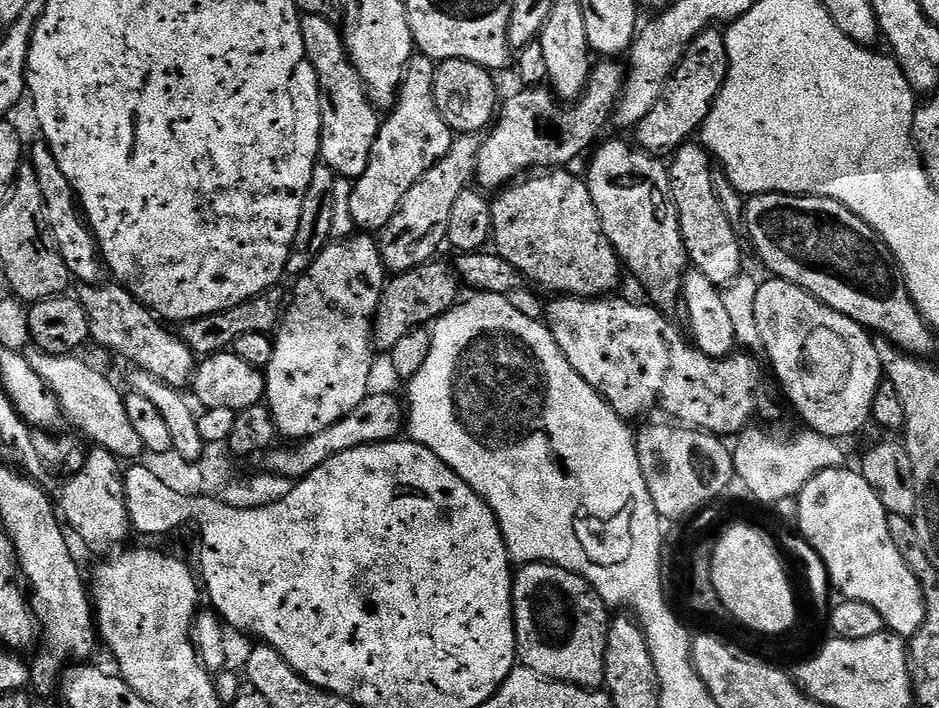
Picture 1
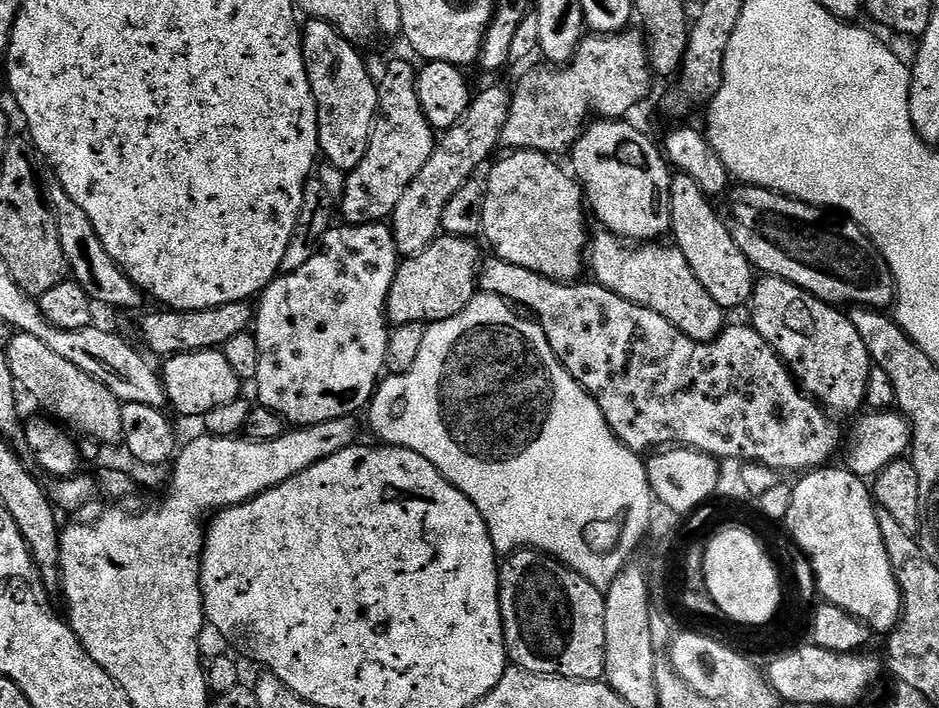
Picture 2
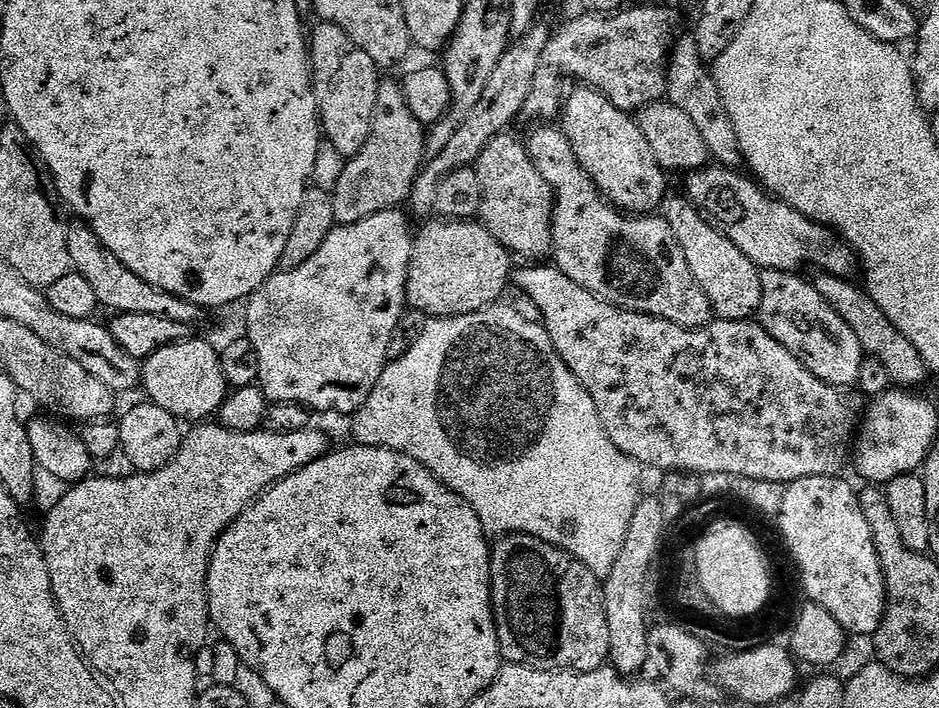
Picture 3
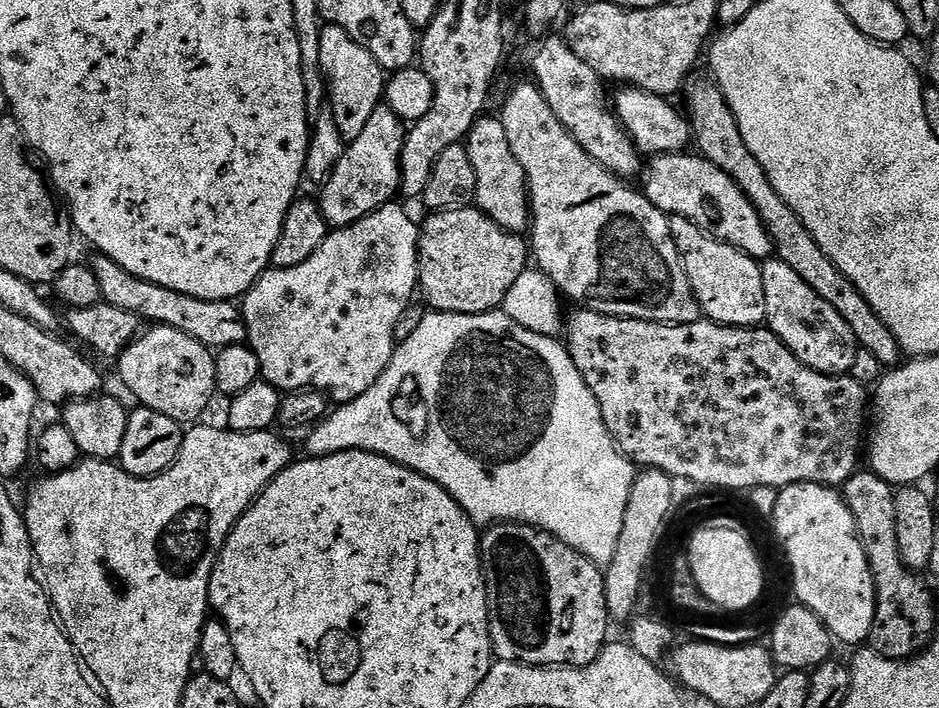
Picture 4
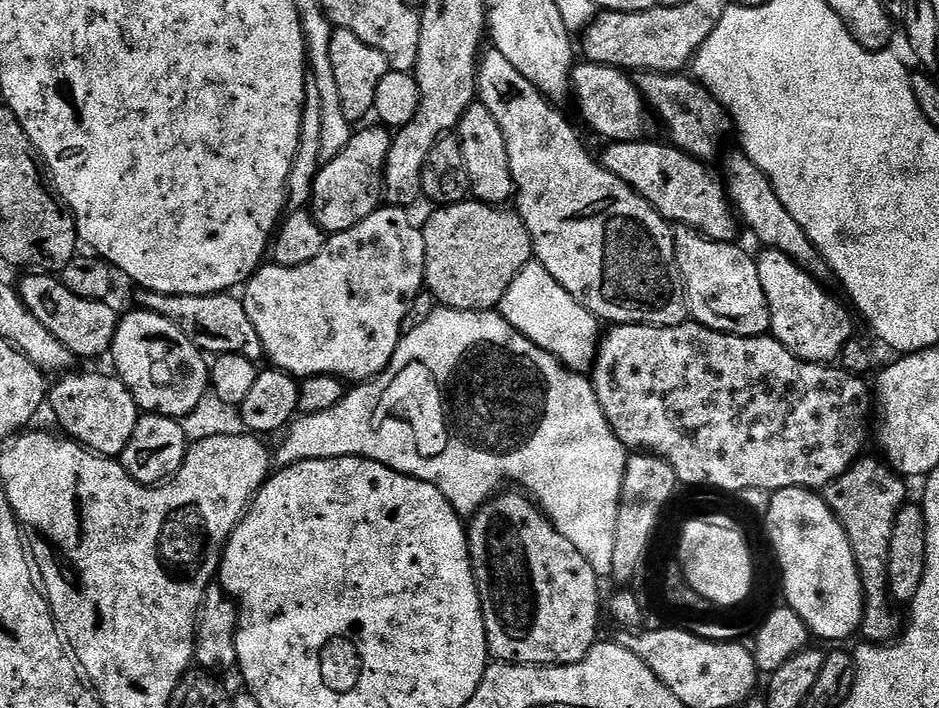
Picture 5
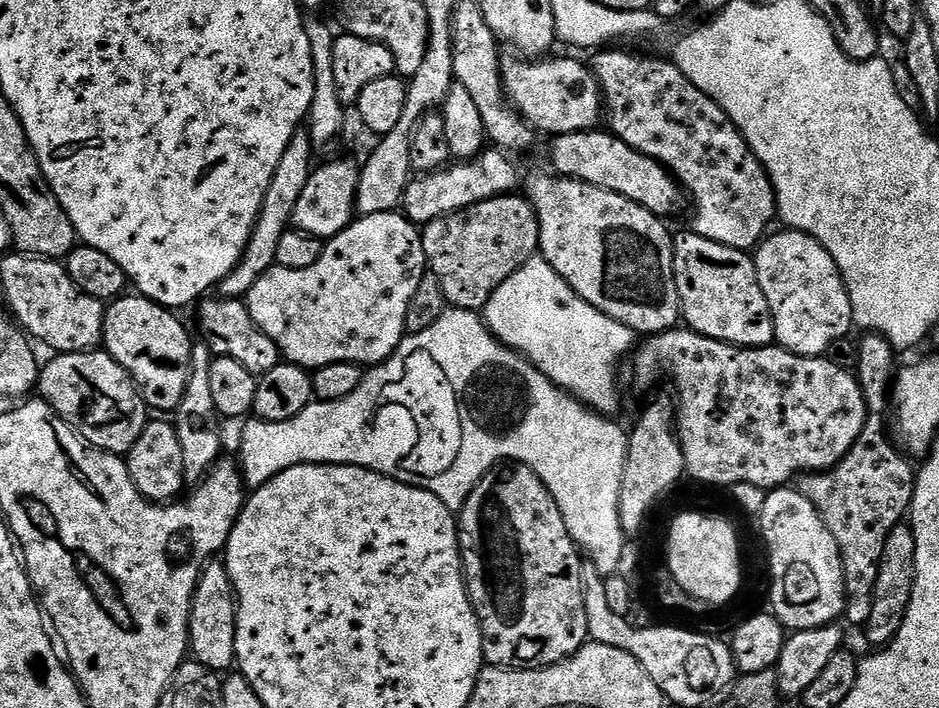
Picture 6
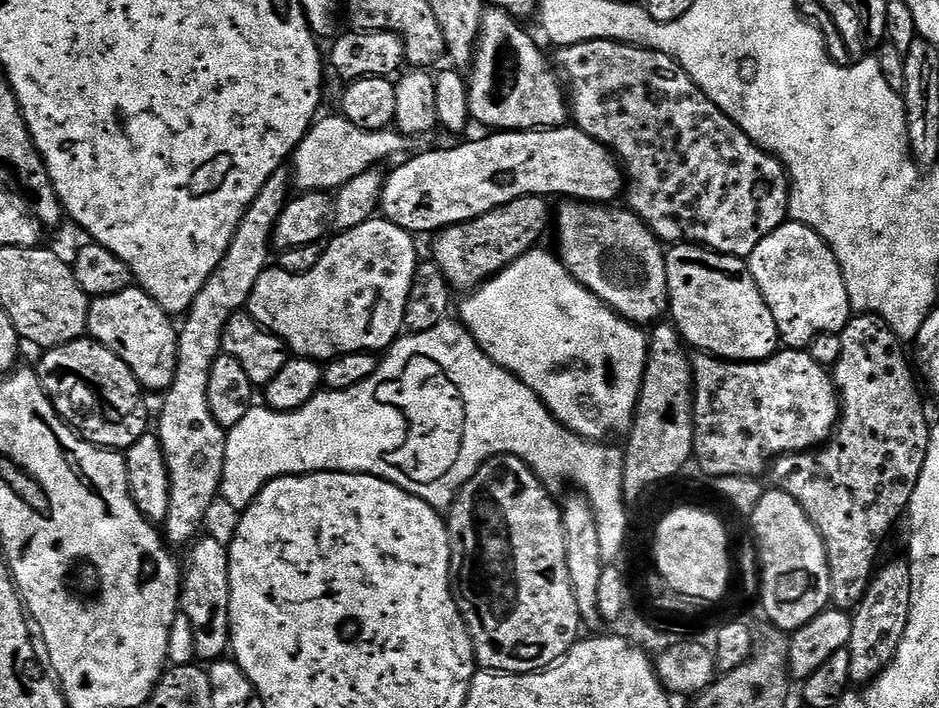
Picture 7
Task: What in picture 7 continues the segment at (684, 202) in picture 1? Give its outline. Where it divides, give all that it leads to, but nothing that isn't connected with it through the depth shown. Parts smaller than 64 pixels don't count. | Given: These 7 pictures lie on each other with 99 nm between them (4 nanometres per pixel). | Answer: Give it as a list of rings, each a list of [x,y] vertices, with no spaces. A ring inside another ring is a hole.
[[[673,243],[666,252],[666,278],[670,320],[689,349],[717,356],[719,360],[765,360],[781,347],[774,314],[770,314],[770,306],[766,306],[766,298],[762,298],[758,282],[754,282],[741,257],[727,256],[698,244]]]

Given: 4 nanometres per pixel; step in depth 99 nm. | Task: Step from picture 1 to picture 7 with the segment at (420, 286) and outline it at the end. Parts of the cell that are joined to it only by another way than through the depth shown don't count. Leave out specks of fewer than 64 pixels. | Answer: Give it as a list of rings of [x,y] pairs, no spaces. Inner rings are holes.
[[[523,196],[501,208],[490,210],[473,220],[452,224],[435,233],[431,259],[442,270],[448,287],[460,294],[468,294],[491,280],[528,252],[550,228],[549,201],[543,196]]]

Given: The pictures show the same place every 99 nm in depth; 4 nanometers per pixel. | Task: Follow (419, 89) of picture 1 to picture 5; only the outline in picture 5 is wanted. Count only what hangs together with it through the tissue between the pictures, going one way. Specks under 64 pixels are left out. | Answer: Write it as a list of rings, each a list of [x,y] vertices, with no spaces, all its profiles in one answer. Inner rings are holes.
[[[383,126],[375,127],[361,127],[353,131],[350,142],[346,142],[346,150],[342,150],[338,158],[323,161],[319,174],[314,178],[310,211],[318,226],[322,226],[326,233],[350,230],[358,226],[358,222],[370,218],[370,214],[374,214],[381,207],[384,167],[393,133]]]

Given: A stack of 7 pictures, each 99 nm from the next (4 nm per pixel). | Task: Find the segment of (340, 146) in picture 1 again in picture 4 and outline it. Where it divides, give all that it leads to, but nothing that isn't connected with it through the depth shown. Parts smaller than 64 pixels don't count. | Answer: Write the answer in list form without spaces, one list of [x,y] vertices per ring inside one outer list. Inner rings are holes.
[[[325,23],[321,27],[322,34],[322,74],[328,84],[327,105],[334,110],[334,120],[338,122],[338,130],[345,142],[350,142],[362,134],[362,130],[370,122],[374,110],[386,96],[386,73],[384,67],[366,50],[366,46],[358,46],[342,26]]]

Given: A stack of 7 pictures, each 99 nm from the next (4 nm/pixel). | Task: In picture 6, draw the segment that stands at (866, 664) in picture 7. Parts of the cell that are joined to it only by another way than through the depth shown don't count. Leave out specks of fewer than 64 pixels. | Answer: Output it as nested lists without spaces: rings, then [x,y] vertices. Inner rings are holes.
[[[900,523],[890,530],[890,538],[886,538],[886,547],[882,550],[882,562],[878,570],[878,582],[874,582],[874,598],[870,606],[870,618],[862,625],[862,632],[872,646],[889,644],[902,630],[902,622],[906,618],[906,610],[910,606],[910,598],[914,594],[914,578],[916,577],[916,543],[911,527]]]

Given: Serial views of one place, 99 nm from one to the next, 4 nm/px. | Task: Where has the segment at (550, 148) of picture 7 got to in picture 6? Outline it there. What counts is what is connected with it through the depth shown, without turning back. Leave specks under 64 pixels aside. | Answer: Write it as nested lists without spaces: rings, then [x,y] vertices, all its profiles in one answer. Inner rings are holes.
[[[600,131],[575,132],[555,137],[551,141],[551,167],[559,175],[571,176],[590,186],[622,194],[622,198],[630,198],[630,202],[646,206],[646,210],[658,217],[669,218],[668,216],[674,215],[679,210],[680,203],[686,200],[686,193],[680,181],[654,157],[648,157],[639,150],[632,149],[611,131]],[[485,150],[473,160],[453,163],[438,172],[417,175],[404,191],[403,215],[413,224],[423,226],[439,216],[449,216],[451,212],[460,212],[483,200],[511,193],[516,184],[516,164],[511,159],[515,160],[507,151]]]

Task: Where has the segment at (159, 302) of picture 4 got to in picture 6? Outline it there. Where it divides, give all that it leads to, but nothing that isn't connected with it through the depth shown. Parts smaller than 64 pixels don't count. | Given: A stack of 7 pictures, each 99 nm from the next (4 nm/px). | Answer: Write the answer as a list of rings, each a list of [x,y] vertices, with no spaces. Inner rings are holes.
[[[204,298],[199,301],[196,312],[196,324],[200,327],[203,343],[208,345],[213,357],[234,358],[250,370],[256,377],[265,376],[274,366],[282,362],[282,357],[274,338],[270,338],[250,318],[247,303],[240,298]]]

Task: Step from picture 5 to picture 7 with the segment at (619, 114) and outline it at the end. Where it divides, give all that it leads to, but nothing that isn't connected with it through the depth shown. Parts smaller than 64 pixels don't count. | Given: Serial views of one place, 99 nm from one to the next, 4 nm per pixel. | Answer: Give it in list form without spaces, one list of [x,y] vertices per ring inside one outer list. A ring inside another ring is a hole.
[[[485,7],[476,39],[476,55],[466,76],[472,120],[480,123],[484,130],[502,132],[563,128],[570,120],[565,85],[550,56],[532,41],[531,34],[520,28],[520,24],[521,21],[506,10]]]

